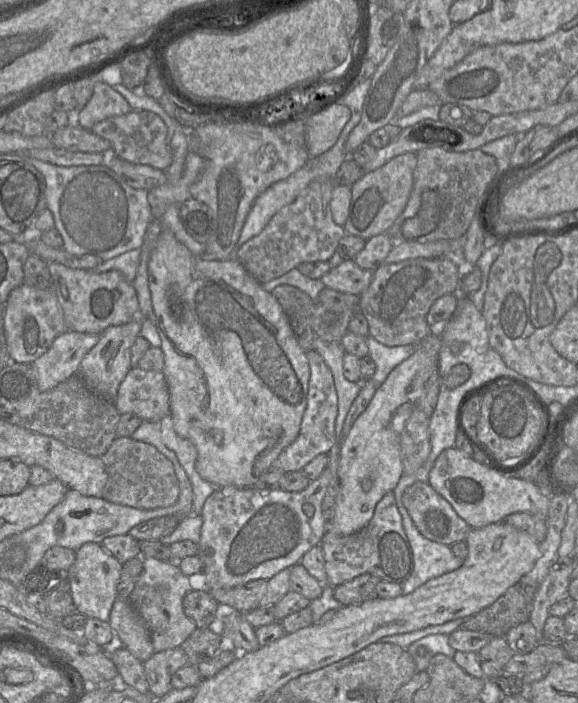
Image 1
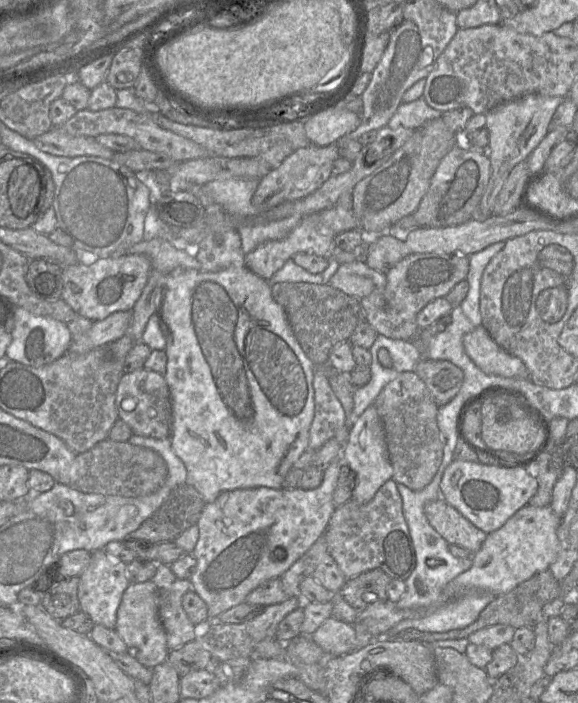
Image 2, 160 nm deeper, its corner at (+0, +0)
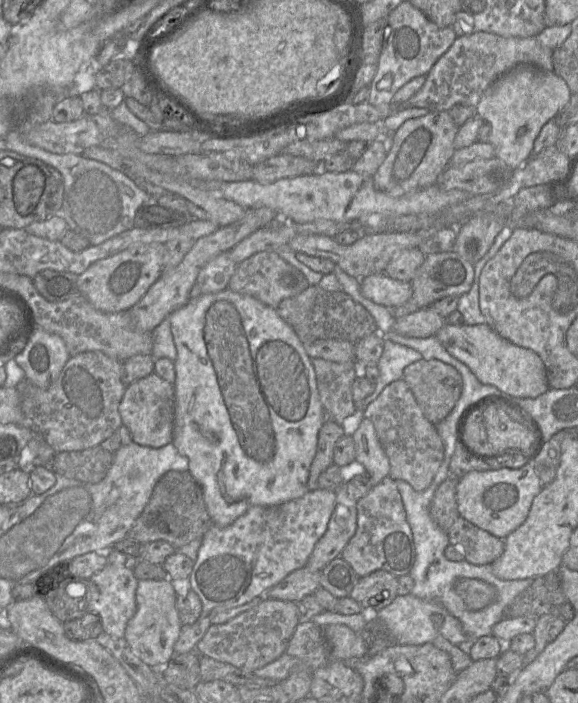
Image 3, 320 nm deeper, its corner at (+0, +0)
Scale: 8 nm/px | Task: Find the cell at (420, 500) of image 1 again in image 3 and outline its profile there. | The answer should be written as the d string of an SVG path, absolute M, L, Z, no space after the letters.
M461 516L447 532L450 544L459 547L464 560L474 565L492 564L504 551L504 540L478 528Z

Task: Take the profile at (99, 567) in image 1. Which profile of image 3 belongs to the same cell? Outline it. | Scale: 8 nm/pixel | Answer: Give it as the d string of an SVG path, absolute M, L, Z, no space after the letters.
M110 563L89 578L89 611L101 617L104 635L123 638L128 621L135 615L138 579L132 569Z

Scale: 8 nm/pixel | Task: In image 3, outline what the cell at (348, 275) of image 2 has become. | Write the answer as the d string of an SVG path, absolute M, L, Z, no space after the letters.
M385 273L364 277L360 280L360 289L365 298L388 308L403 305L413 293L410 282L392 279Z

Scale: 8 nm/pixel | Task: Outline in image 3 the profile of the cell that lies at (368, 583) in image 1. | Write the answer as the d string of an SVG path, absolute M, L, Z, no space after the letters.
M377 570L360 577L349 597L361 605L367 624L377 611L398 596L397 590L398 577L385 570Z

